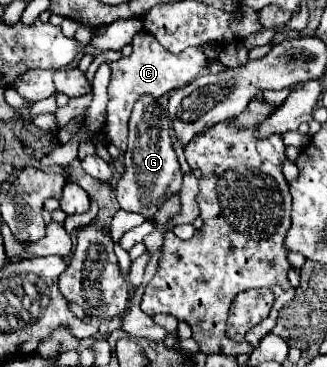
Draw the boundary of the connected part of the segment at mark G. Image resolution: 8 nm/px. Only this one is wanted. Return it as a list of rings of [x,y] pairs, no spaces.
[[[145,96],[133,106],[129,120],[129,146],[125,150],[123,164],[125,172],[115,188],[121,210],[137,212],[147,220],[153,220],[155,210],[159,210],[159,202],[167,198],[167,194],[177,194],[181,190],[183,176],[171,144],[171,122],[153,96]]]

